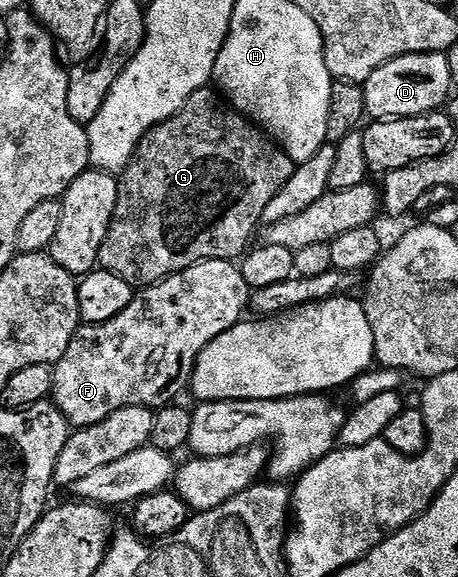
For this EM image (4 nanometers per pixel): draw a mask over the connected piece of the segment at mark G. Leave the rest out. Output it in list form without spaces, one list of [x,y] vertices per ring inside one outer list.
[[[205,87],[194,91],[194,95],[190,95],[190,99],[186,99],[186,103],[173,117],[166,119],[161,125],[153,127],[140,140],[140,145],[136,149],[135,155],[132,156],[131,163],[128,164],[127,169],[123,170],[118,181],[120,194],[110,223],[110,231],[102,243],[99,268],[118,275],[118,279],[126,279],[126,283],[130,283],[134,287],[147,287],[157,285],[170,275],[191,265],[197,265],[199,261],[235,262],[249,248],[248,240],[255,235],[256,228],[258,228],[257,233],[261,228],[264,212],[270,199],[274,199],[274,195],[278,195],[278,191],[282,191],[282,187],[286,187],[286,179],[290,179],[290,175],[294,175],[296,166],[296,162],[290,159],[290,155],[286,155],[263,129],[253,125],[243,113],[237,113],[235,109],[229,107],[225,98],[215,88]]]

